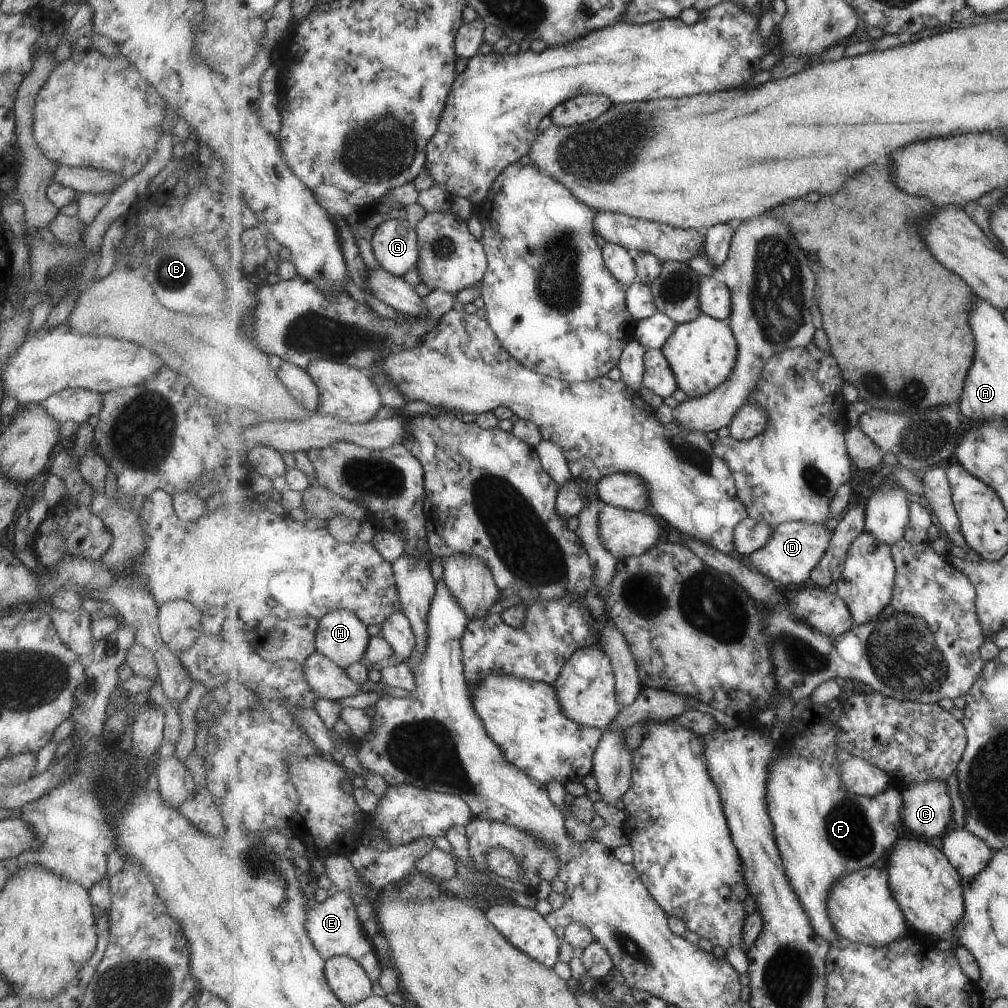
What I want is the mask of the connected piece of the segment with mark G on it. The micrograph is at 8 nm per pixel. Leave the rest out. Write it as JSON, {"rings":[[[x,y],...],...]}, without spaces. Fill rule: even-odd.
{"rings":[[[399,218],[383,222],[373,238],[373,249],[381,267],[403,277],[420,261],[420,243],[415,221]]]}

